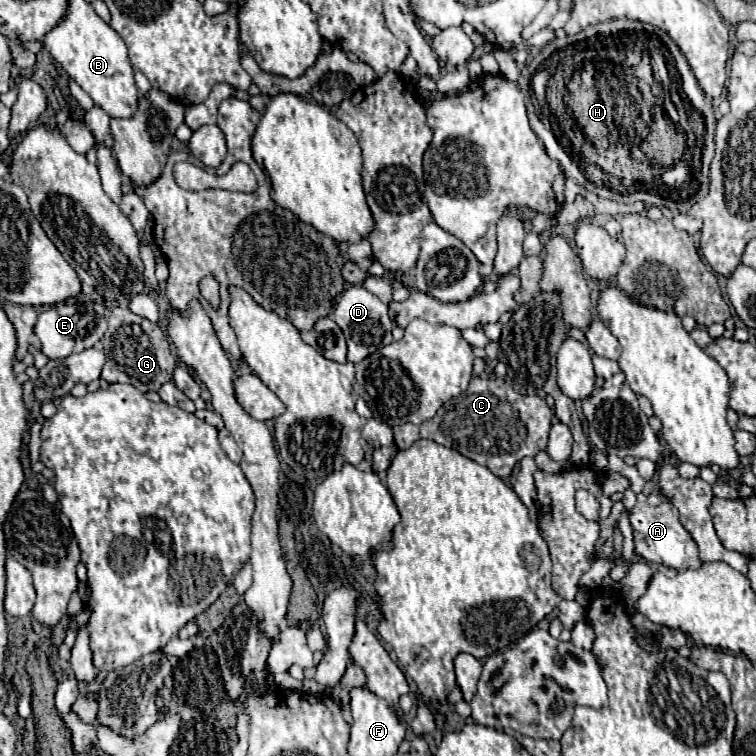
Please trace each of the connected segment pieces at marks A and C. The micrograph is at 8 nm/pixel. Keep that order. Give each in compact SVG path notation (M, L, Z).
M640 493L638 503L636 503L636 507L632 509L632 515L630 515L630 523L634 527L636 553L642 555L648 563L666 565L666 567L672 567L672 569L678 569L678 571L702 567L702 561L698 557L698 545L692 539L692 535L682 527L680 519L678 519L678 511L672 507L672 503L664 501L656 507L652 507L652 505L648 505L646 497Z
M474 377L462 395L444 403L440 407L440 411L436 413L436 417L434 417L434 441L444 445L444 447L452 447L452 449L460 451L462 455L488 467L494 475L506 479L514 471L516 463L522 457L526 457L526 455L534 457L538 451L546 449L548 431L552 425L552 415L554 415L552 409L538 395L520 395L504 379Z

